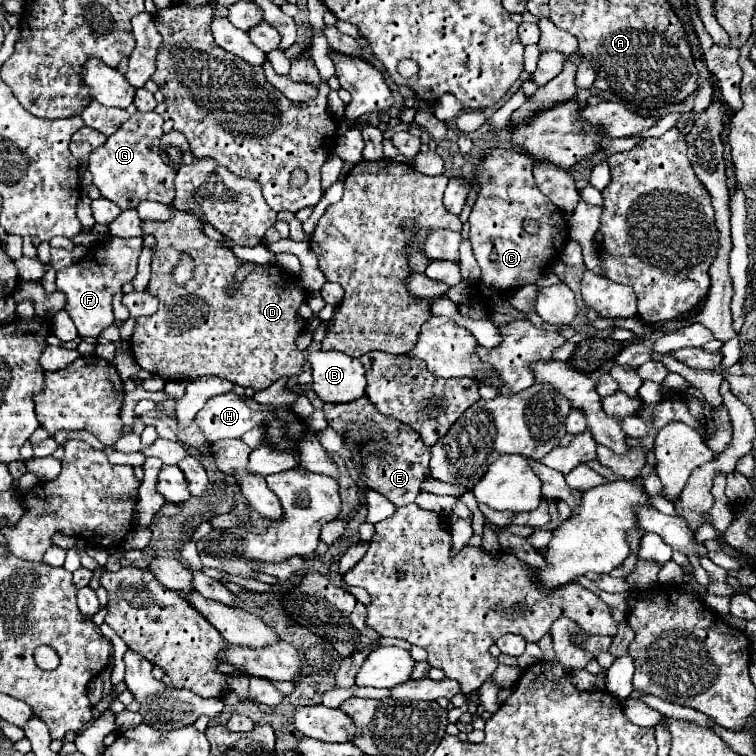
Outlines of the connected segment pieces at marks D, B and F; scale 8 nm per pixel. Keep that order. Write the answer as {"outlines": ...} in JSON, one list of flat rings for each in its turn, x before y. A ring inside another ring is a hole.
{"outlines":[[[168,203,168,209,172,211,168,221,142,221,142,237,154,235,156,239,148,293,158,297,160,305,154,315,136,319,130,337,136,363,166,381,216,375,254,389,266,389,282,375,298,375,304,355,294,341,304,327,298,305,306,293,296,287,296,279,286,277,276,265,258,265,236,289,228,289,234,283,240,259,232,249,210,239,196,215,178,211,174,203],[180,251,186,251,196,261,194,277,182,287,170,281,170,271]],[[312,351,308,355,308,363,314,371,314,379,312,379,312,389,316,391,316,395,324,401,324,403,350,403,360,399,366,393,366,371,360,363,360,359,350,357,350,355,342,355,340,351]],[[106,235,104,241,94,245,84,259,58,271,56,287,66,297,64,311,74,321,80,337,98,337,106,327,114,323,112,299,114,295,120,293,122,285,132,281,132,277,136,275,140,253,142,253,142,237,118,239,112,235]]]}

